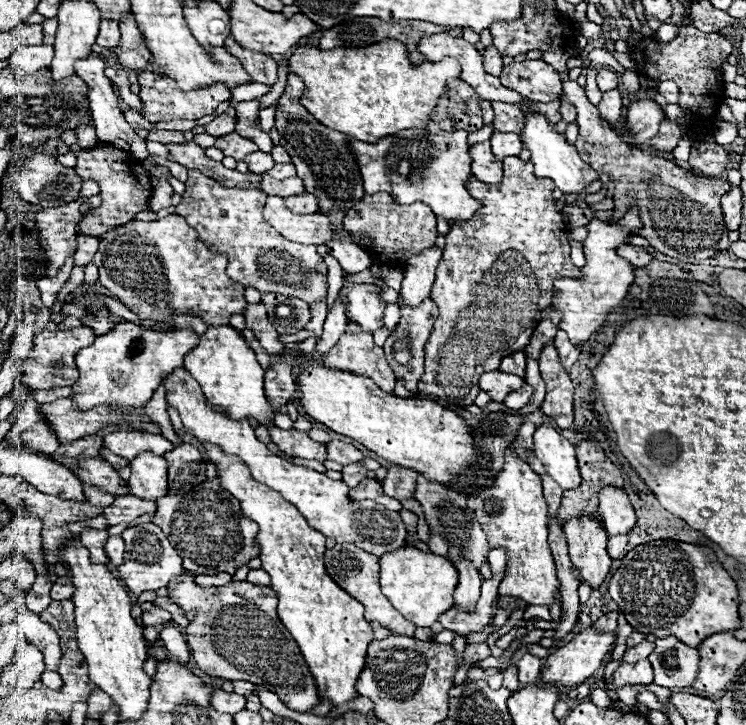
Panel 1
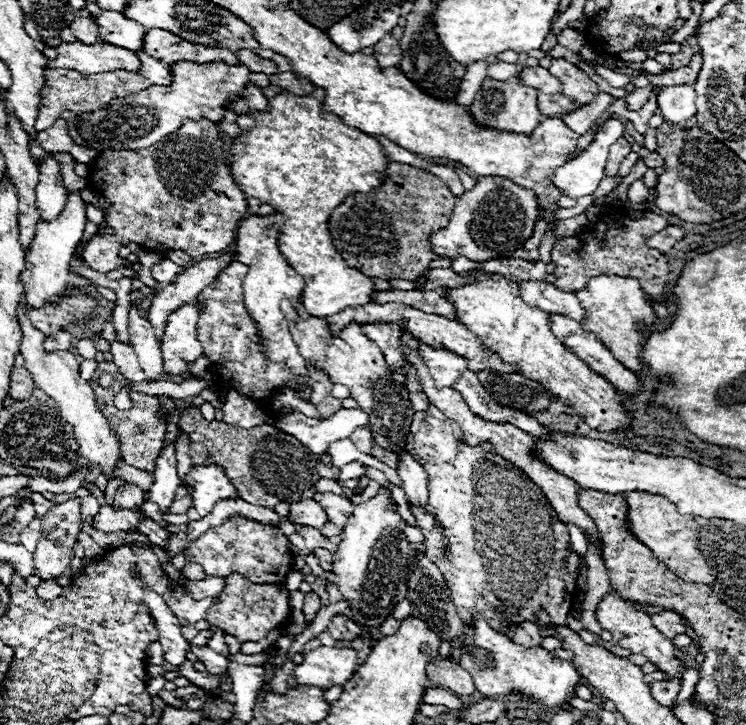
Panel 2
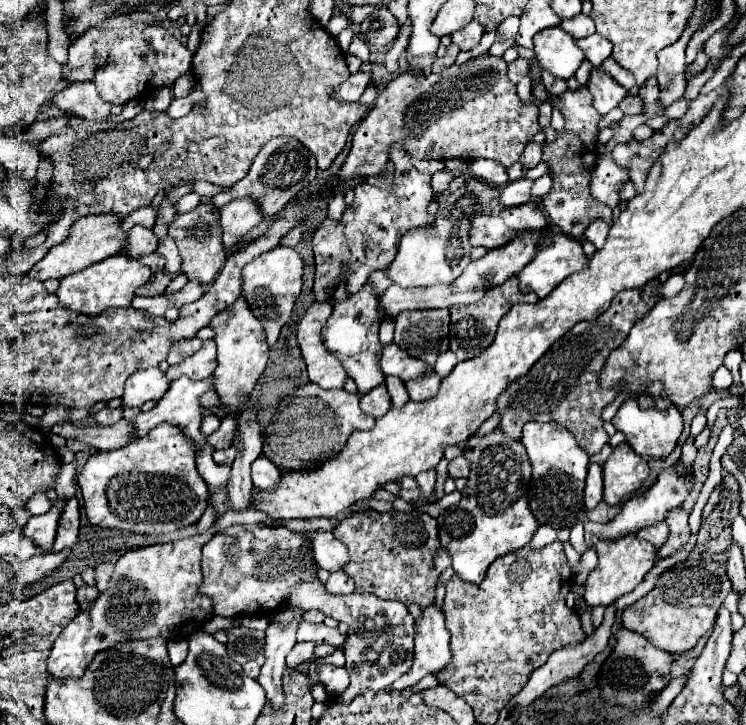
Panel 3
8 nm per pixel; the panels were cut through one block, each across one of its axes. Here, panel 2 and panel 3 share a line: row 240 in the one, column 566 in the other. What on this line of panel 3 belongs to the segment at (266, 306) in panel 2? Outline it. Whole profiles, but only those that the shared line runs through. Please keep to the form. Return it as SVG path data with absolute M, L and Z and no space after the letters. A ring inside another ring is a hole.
M554 234L552 244L540 248L536 258L516 276L520 290L546 298L572 272L588 268L582 244L566 234Z

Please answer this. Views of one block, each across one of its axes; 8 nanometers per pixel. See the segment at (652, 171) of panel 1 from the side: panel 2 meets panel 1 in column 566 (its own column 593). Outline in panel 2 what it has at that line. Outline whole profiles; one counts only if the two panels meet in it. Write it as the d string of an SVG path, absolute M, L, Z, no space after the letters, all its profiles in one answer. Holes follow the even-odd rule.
M554 58L548 70L562 82L562 94L568 96L570 100L574 100L578 104L578 108L592 102L600 92L598 84L592 82L586 72L582 72L578 66L574 66L562 58Z

